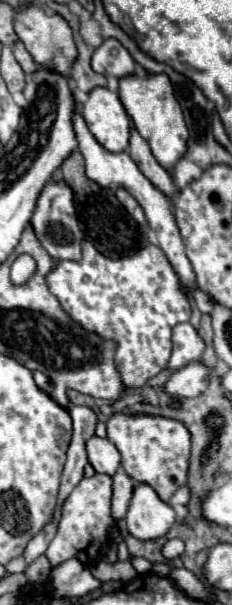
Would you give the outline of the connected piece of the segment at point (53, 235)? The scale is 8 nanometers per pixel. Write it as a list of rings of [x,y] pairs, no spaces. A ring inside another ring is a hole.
[[[49,182],[39,196],[35,214],[31,218],[33,230],[39,238],[39,242],[43,244],[43,248],[57,260],[79,260],[79,252],[81,252],[81,228],[79,228],[79,220],[77,220],[77,210],[75,210],[75,202],[73,202],[73,192],[67,184],[55,184]]]

